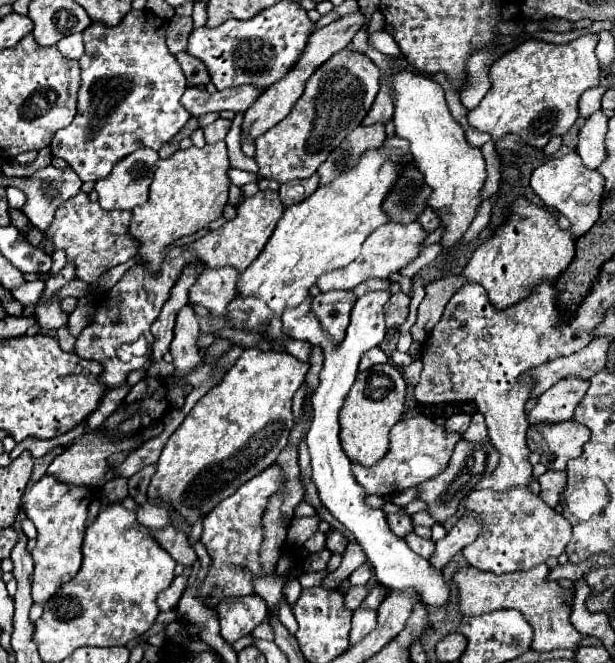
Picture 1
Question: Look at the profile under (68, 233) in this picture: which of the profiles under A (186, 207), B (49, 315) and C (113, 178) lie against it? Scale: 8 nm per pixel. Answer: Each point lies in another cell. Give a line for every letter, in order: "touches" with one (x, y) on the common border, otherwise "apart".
A: touches (130, 236)
B: touches (74, 269)
C: touches (112, 209)

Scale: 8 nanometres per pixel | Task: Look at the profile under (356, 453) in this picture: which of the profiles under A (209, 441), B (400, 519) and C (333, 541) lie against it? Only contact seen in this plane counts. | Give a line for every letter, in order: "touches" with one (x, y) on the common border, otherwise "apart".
A: apart
B: apart
C: apart

